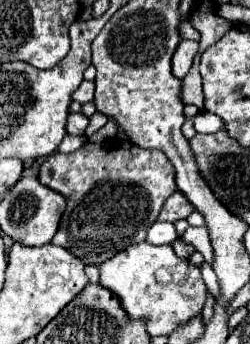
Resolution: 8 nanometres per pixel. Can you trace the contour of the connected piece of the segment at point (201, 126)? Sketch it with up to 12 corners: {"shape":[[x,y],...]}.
{"shape":[[208,111],[194,117],[198,133],[216,133],[224,121]]}

